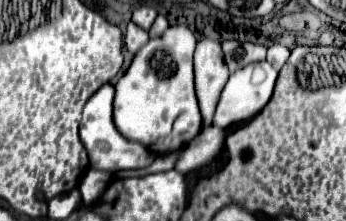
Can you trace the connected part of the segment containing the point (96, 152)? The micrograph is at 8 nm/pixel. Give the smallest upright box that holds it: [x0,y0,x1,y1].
[80,83,156,171]

